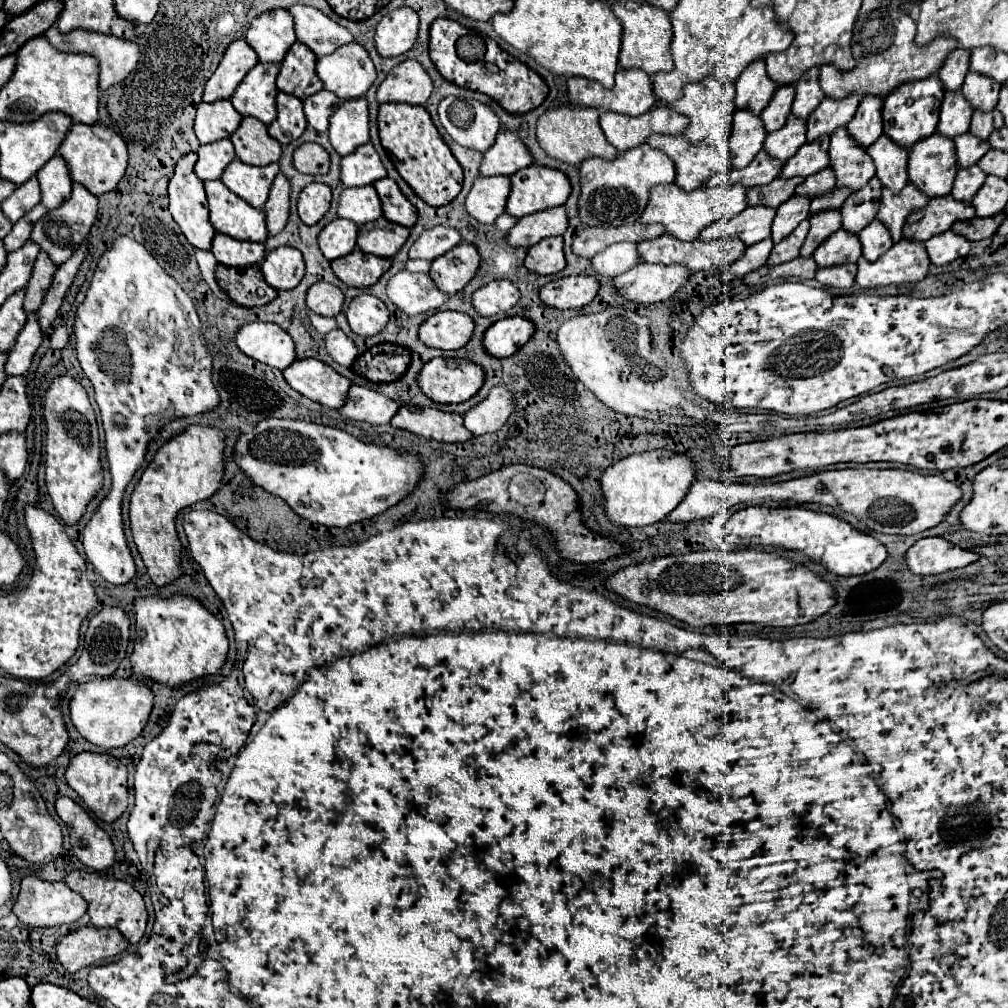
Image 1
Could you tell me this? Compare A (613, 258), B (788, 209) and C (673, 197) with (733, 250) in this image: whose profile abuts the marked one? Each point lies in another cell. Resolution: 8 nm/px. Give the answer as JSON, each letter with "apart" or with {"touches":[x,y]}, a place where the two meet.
{"A":{"touches":[637,253]},"B":"apart","C":{"touches":[680,239]}}

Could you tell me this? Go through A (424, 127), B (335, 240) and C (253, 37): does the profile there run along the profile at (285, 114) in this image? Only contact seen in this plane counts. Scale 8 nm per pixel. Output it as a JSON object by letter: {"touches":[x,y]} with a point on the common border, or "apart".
{"A":"apart","B":"apart","C":"apart"}

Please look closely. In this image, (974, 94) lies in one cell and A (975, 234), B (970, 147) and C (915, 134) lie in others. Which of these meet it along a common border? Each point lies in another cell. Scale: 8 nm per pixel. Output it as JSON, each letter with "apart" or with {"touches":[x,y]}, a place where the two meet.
{"A":"apart","B":"apart","C":"apart"}

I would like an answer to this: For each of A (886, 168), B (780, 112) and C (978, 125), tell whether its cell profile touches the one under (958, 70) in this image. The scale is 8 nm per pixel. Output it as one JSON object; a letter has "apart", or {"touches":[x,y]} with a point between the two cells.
{"A":"apart","B":"apart","C":"apart"}

